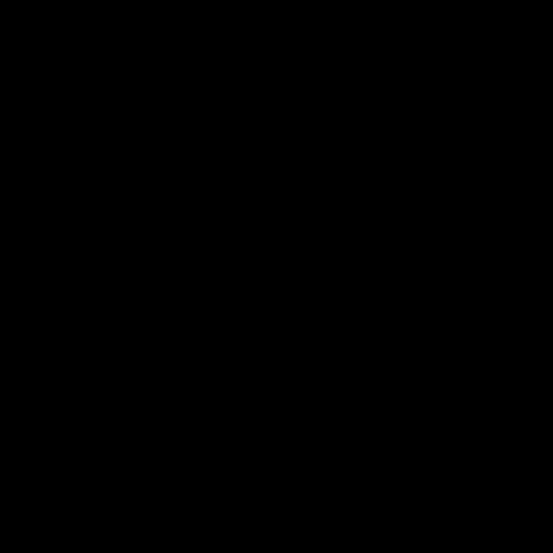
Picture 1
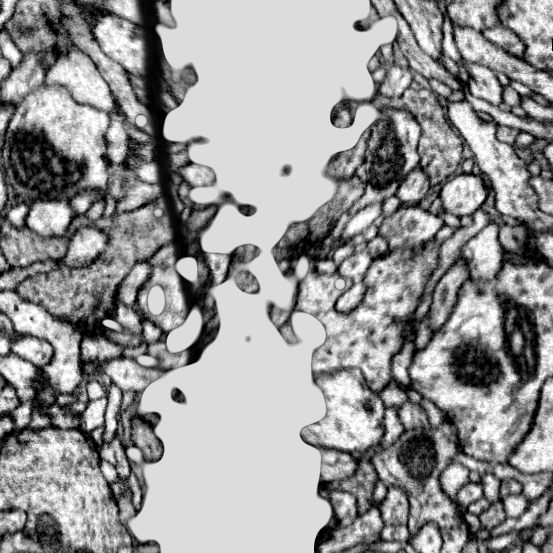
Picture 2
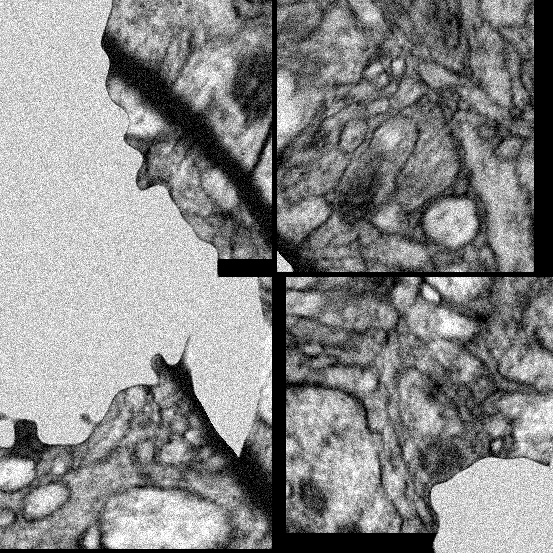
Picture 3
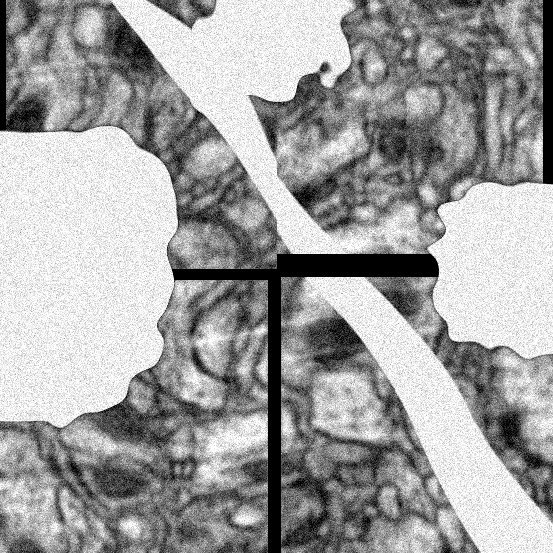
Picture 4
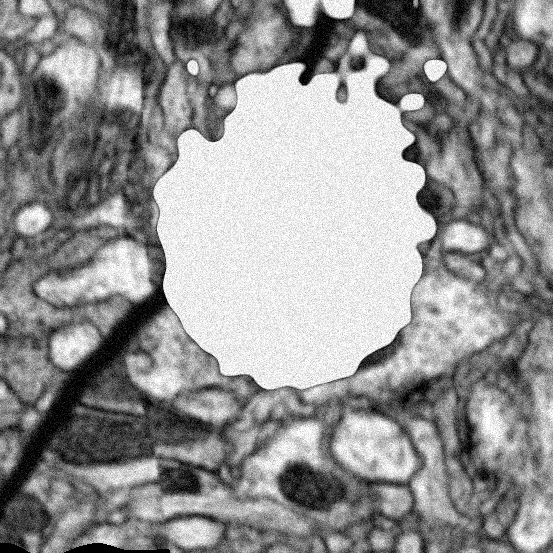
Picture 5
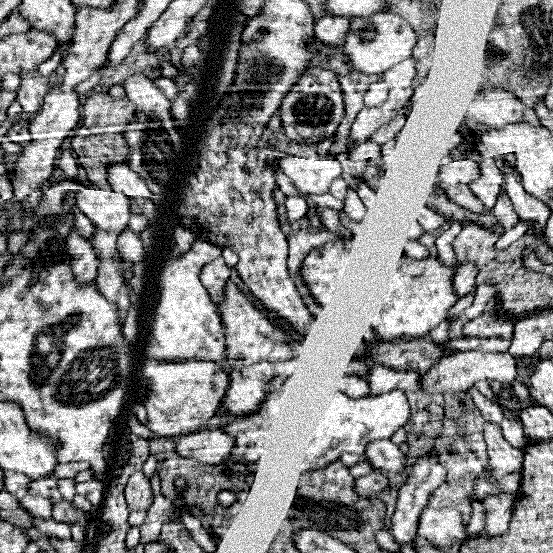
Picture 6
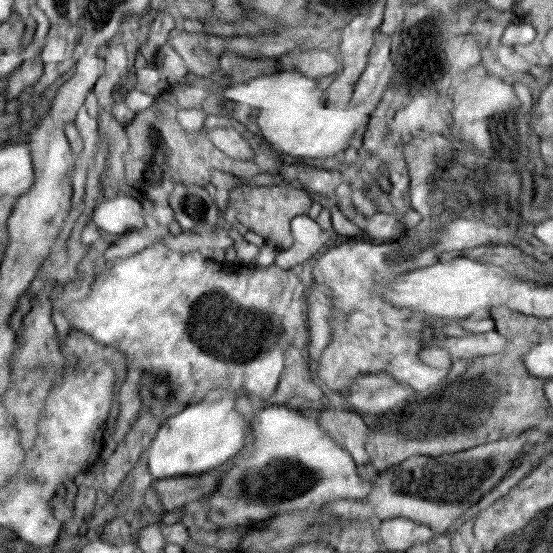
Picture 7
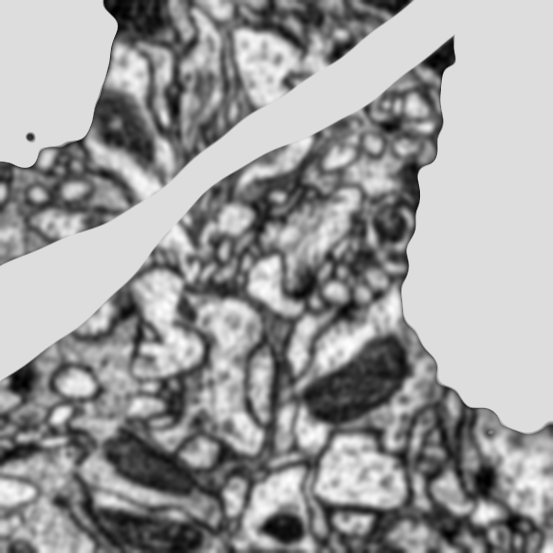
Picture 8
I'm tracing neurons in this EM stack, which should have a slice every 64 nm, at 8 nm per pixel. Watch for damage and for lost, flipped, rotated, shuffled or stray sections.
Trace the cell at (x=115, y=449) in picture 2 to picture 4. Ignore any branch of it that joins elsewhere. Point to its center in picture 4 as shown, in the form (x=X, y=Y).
(x=73, y=511)

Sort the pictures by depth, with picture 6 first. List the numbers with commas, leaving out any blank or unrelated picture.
6, 2, 3, 4, 8, 7, 5

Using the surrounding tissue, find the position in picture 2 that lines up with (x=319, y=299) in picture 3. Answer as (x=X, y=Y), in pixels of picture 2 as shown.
(x=51, y=348)

